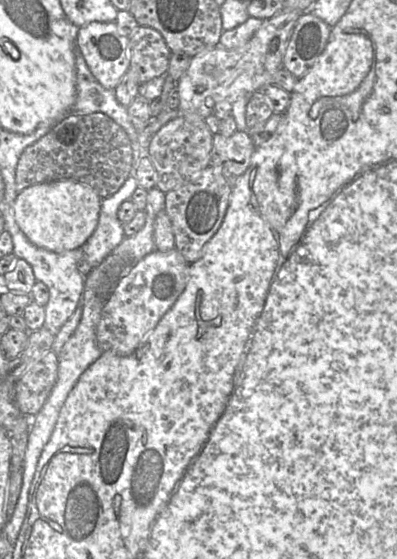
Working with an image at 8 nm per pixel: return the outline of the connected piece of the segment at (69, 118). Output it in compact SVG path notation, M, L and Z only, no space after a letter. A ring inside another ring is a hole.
M96 112L87 115L67 114L38 141L28 146L21 154L16 167L16 189L23 189L35 184L69 180L86 185L101 199L116 193L131 174L133 151L131 141L125 130L107 115Z

